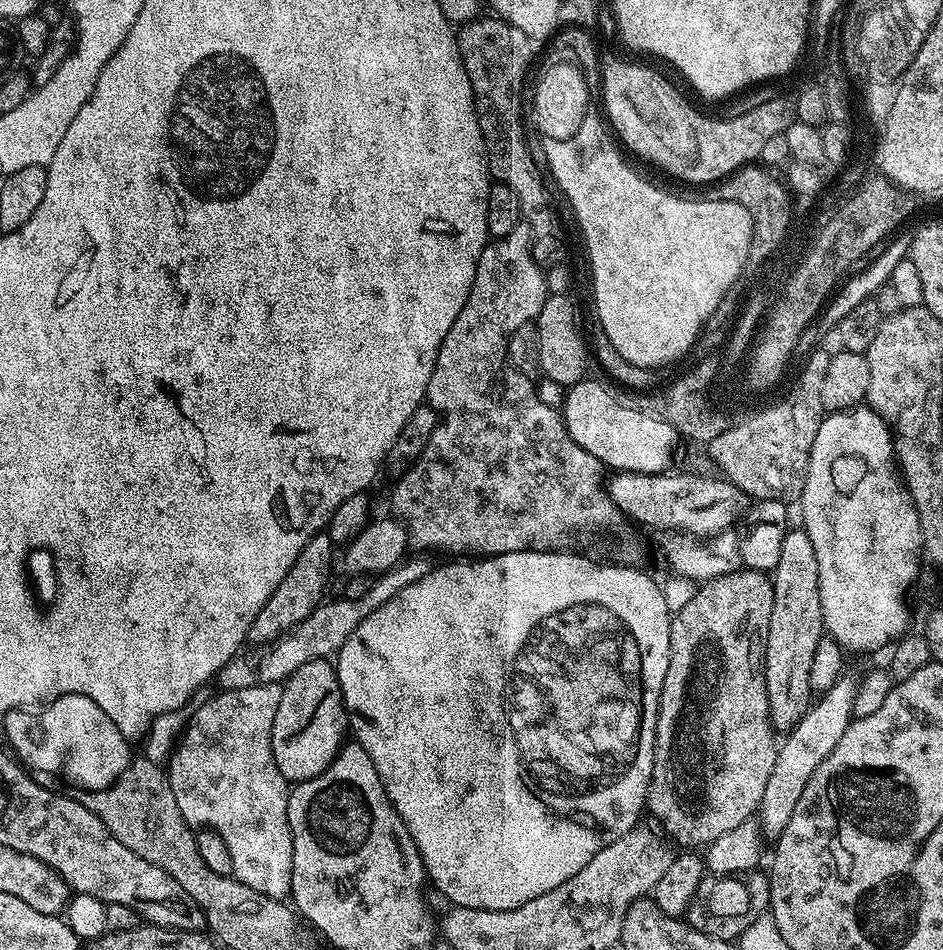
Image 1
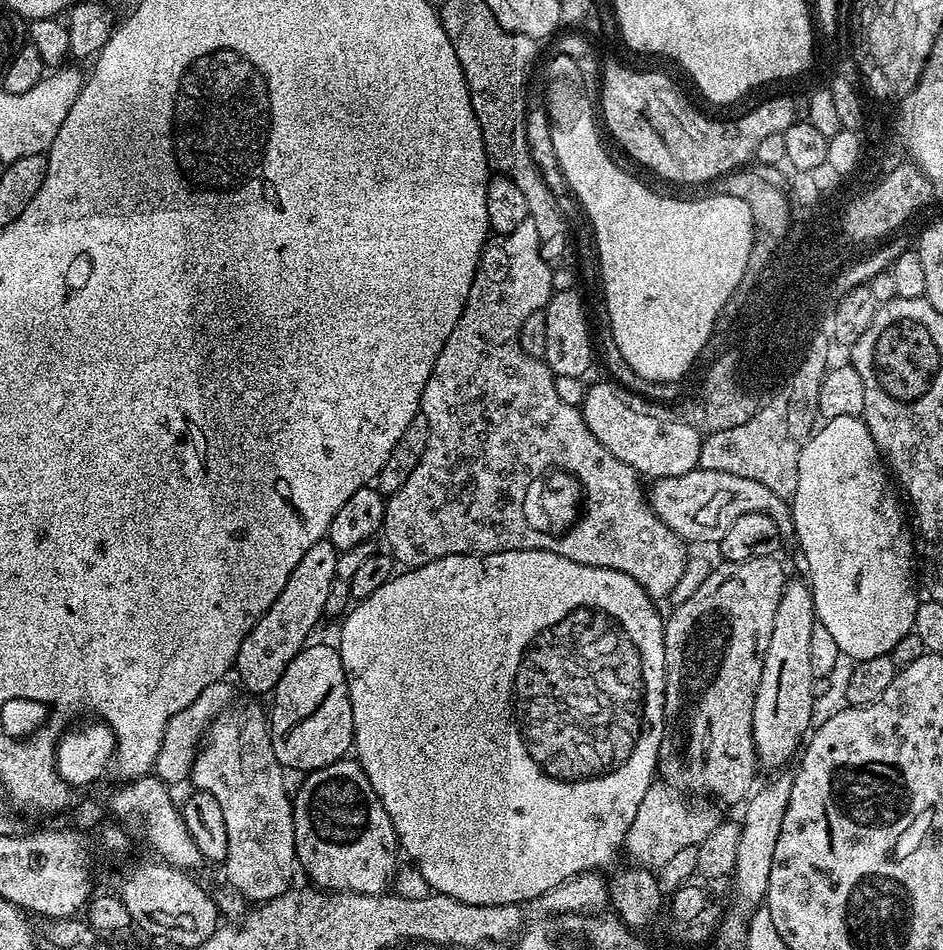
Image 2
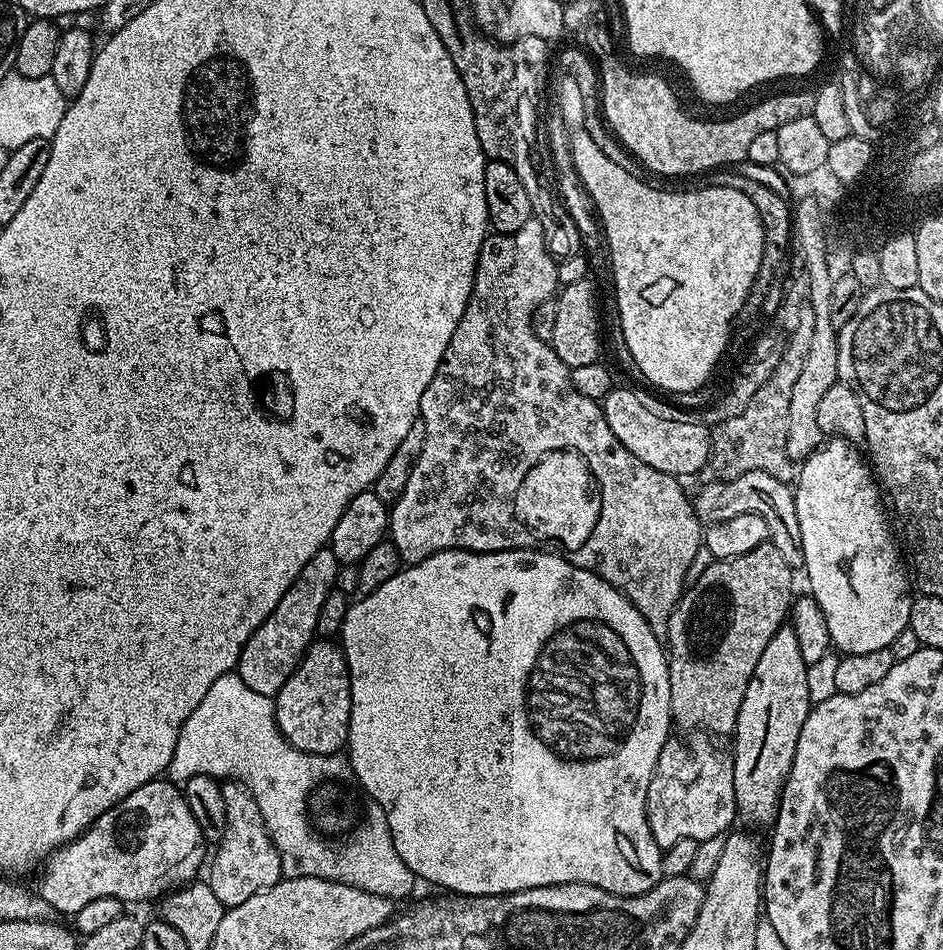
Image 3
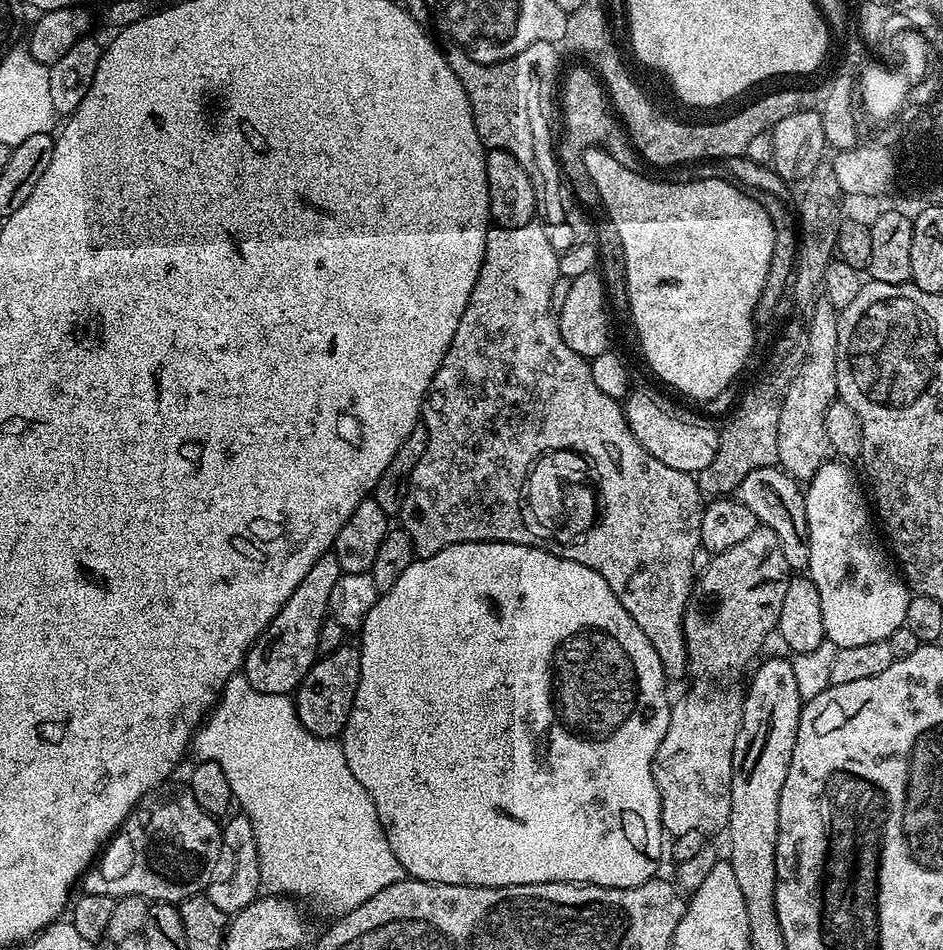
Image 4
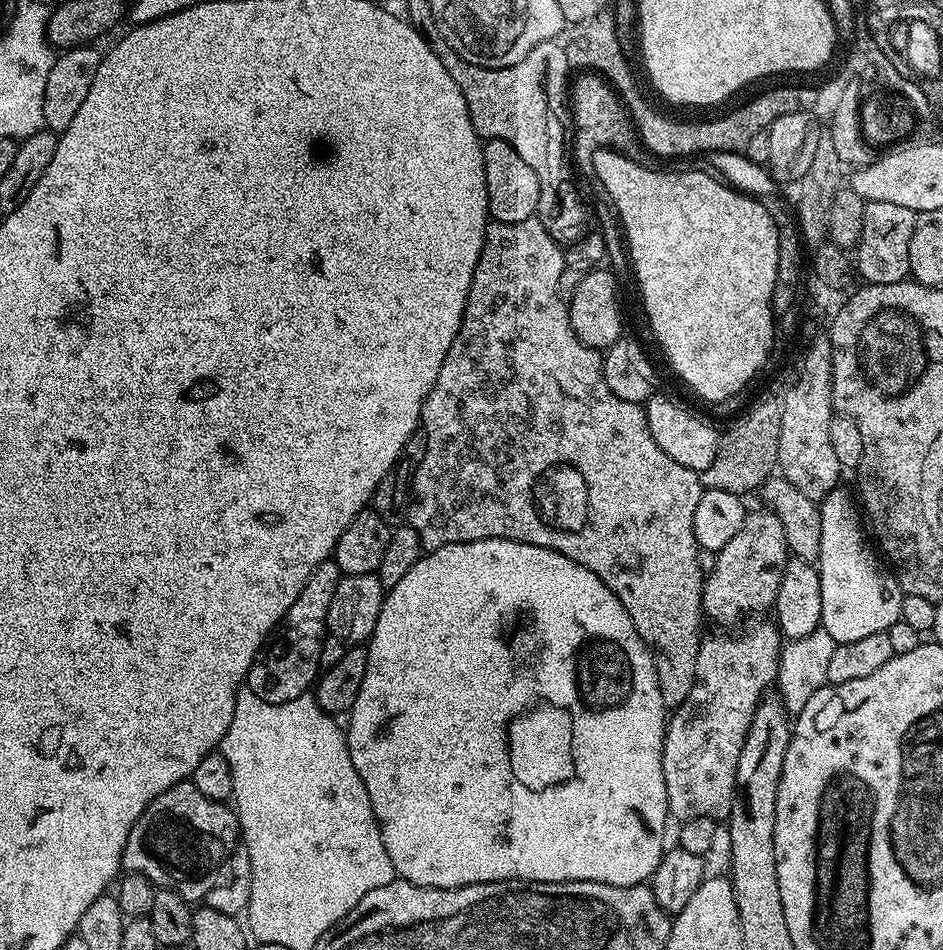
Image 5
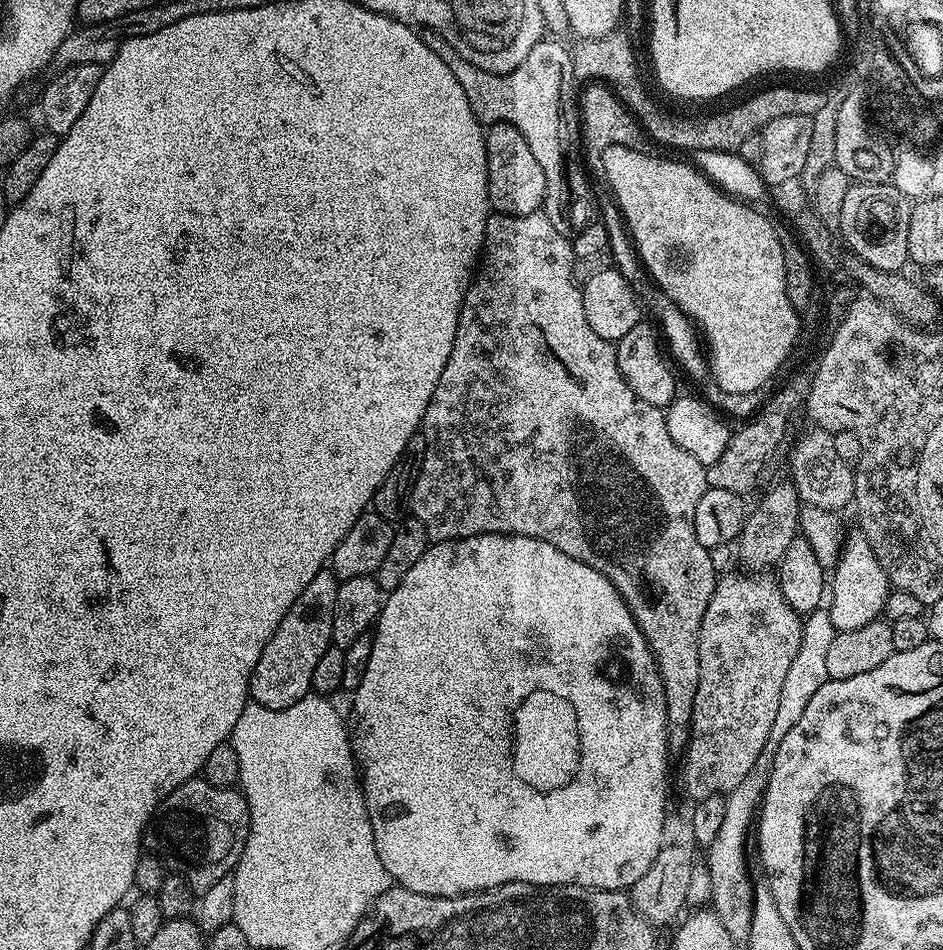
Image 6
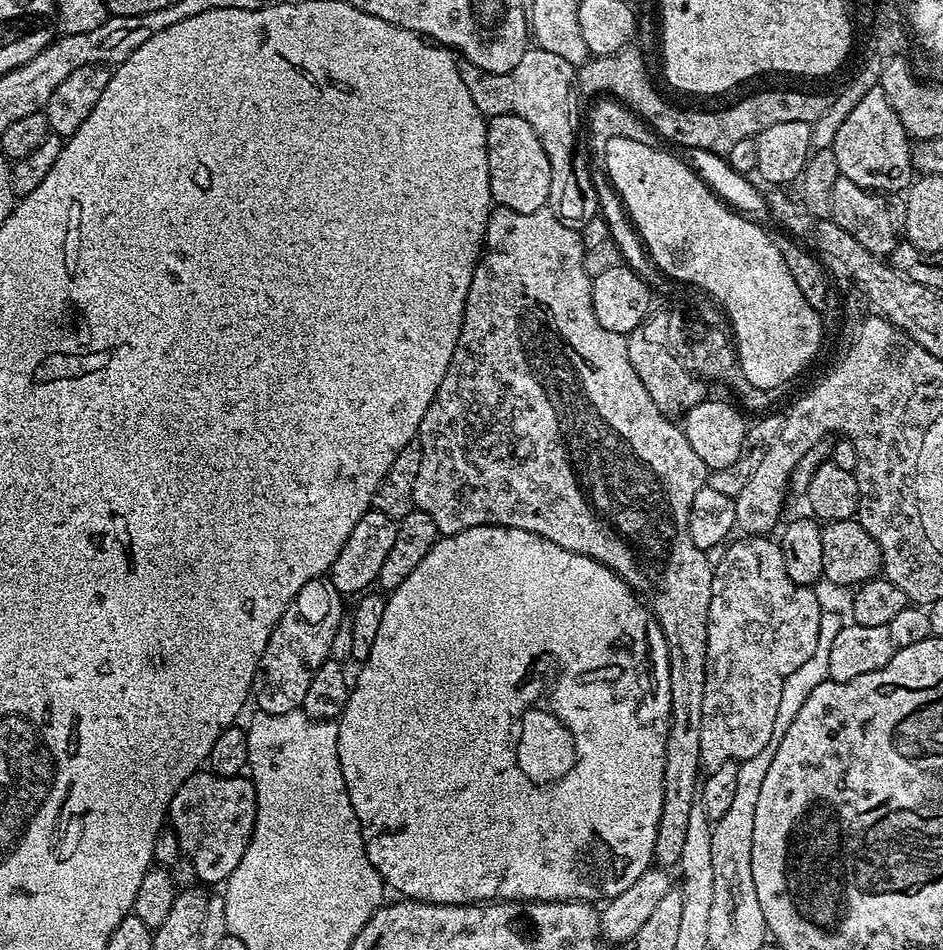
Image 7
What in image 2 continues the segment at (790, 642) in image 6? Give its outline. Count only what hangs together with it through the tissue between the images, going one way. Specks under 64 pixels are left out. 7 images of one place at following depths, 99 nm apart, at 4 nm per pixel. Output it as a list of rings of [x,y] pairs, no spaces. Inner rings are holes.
[[[653,782],[638,805],[634,822],[630,822],[626,852],[636,859],[633,861],[637,865],[649,870],[659,870],[673,854],[678,854],[678,850],[686,850],[686,846],[699,846],[706,834],[710,834],[710,830],[714,830],[714,826],[718,826],[722,819],[722,813],[715,808],[715,803],[683,804],[678,797],[672,796],[671,791],[671,787]]]

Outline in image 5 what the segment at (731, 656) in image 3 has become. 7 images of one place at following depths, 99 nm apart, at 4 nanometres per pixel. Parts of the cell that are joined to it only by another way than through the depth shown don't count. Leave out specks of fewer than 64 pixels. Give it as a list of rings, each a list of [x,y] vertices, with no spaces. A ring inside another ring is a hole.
[[[770,510],[749,511],[738,534],[716,553],[716,560],[704,578],[704,616],[716,624],[736,624],[751,612],[773,607],[780,589],[780,579],[790,559],[786,530]]]

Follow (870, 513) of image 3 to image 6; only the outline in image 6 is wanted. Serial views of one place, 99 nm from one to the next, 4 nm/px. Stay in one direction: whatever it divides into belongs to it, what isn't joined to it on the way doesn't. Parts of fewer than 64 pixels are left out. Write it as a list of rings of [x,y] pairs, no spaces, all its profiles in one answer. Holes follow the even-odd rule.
[[[849,531],[844,537],[844,550],[840,553],[840,561],[830,572],[830,595],[826,600],[829,618],[837,632],[858,630],[858,626],[866,626],[881,619],[889,593],[888,575],[886,570],[882,570],[870,542],[863,532]]]

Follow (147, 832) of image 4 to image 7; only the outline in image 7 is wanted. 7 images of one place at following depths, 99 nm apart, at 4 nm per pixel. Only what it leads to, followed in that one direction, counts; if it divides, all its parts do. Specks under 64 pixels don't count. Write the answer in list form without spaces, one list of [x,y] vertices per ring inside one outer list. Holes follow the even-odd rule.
[[[196,772],[174,794],[168,804],[167,823],[178,838],[183,856],[194,862],[197,881],[201,885],[223,885],[234,866],[242,862],[256,821],[256,787],[247,775],[216,776],[213,772]]]

